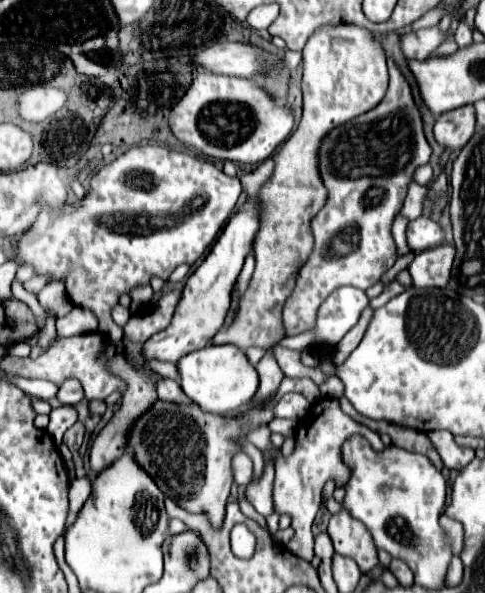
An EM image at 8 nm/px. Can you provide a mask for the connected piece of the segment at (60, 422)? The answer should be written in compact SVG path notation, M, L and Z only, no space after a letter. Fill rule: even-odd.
M63 405L63 407L55 407L51 413L49 413L51 421L47 425L47 431L53 435L55 443L61 445L61 439L63 439L63 433L77 421L77 411L75 407L69 407L69 405Z

